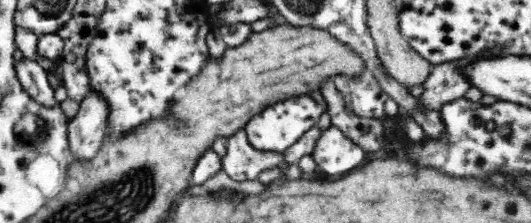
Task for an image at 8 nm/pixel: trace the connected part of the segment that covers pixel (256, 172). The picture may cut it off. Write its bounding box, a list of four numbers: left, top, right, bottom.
[221,127,282,181]

